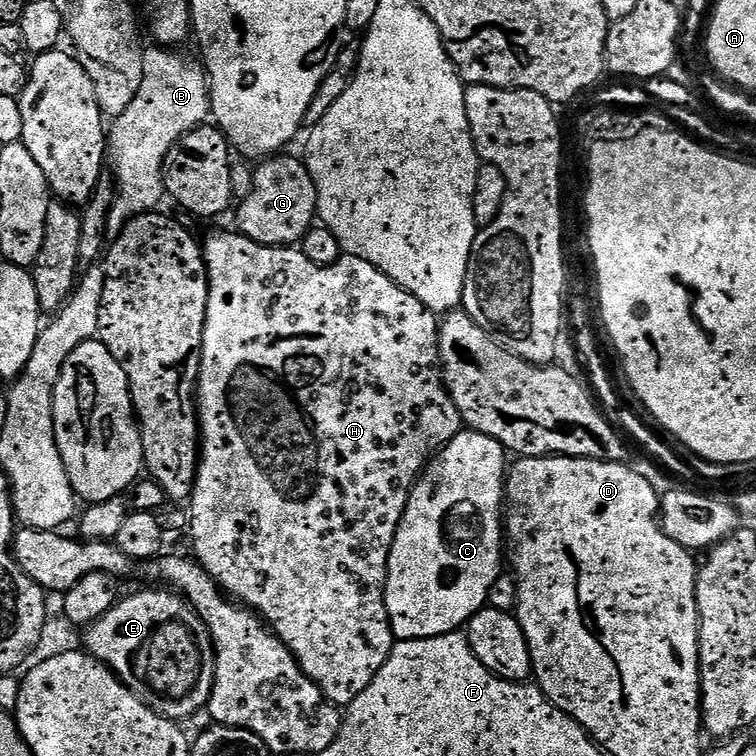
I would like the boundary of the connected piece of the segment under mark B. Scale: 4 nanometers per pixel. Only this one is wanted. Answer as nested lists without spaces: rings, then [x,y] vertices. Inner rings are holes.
[[[148,46],[144,50],[142,62],[142,86],[124,113],[115,117],[110,128],[110,156],[116,159],[116,204],[109,214],[108,231],[115,234],[124,229],[125,224],[134,216],[145,214],[159,209],[160,199],[165,199],[164,190],[164,160],[170,150],[180,139],[195,128],[205,123],[204,119],[210,116],[210,85],[208,73],[201,61],[187,60],[179,56],[179,51],[168,46]]]

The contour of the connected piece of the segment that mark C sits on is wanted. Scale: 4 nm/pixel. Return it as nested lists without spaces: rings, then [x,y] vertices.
[[[462,430],[450,443],[444,445],[436,453],[431,463],[424,469],[420,479],[416,481],[404,511],[404,517],[401,518],[396,531],[388,559],[388,581],[384,591],[384,601],[390,618],[392,635],[396,640],[433,640],[435,636],[445,636],[447,632],[463,629],[475,612],[480,611],[488,604],[488,595],[496,580],[502,575],[500,540],[502,544],[502,509],[506,504],[506,463],[504,464],[504,456],[506,457],[506,449],[494,438],[481,432]]]

